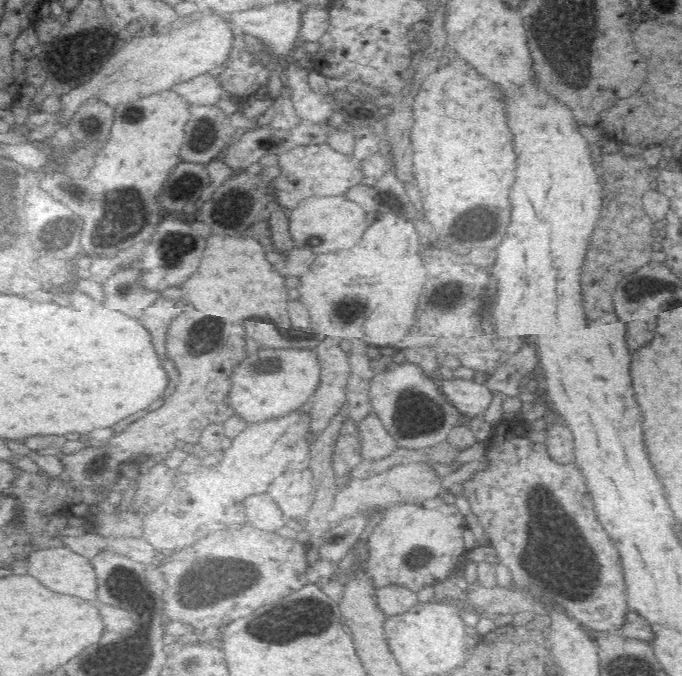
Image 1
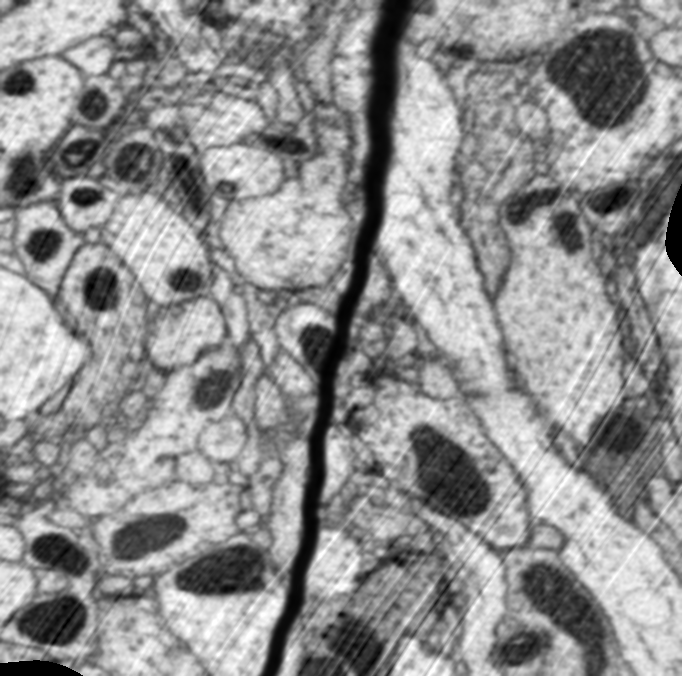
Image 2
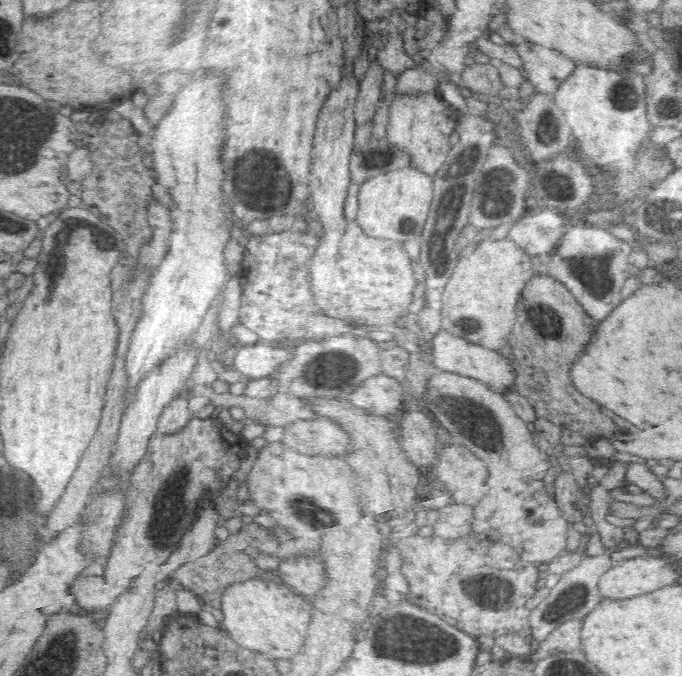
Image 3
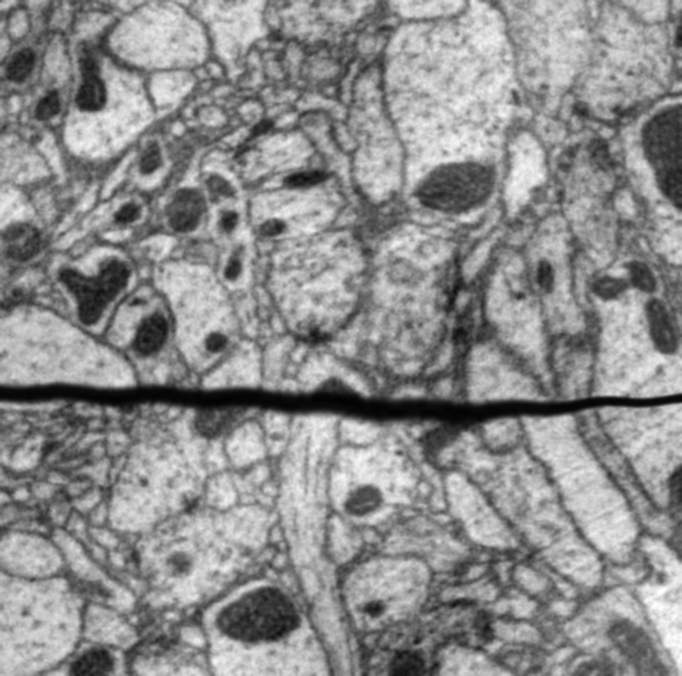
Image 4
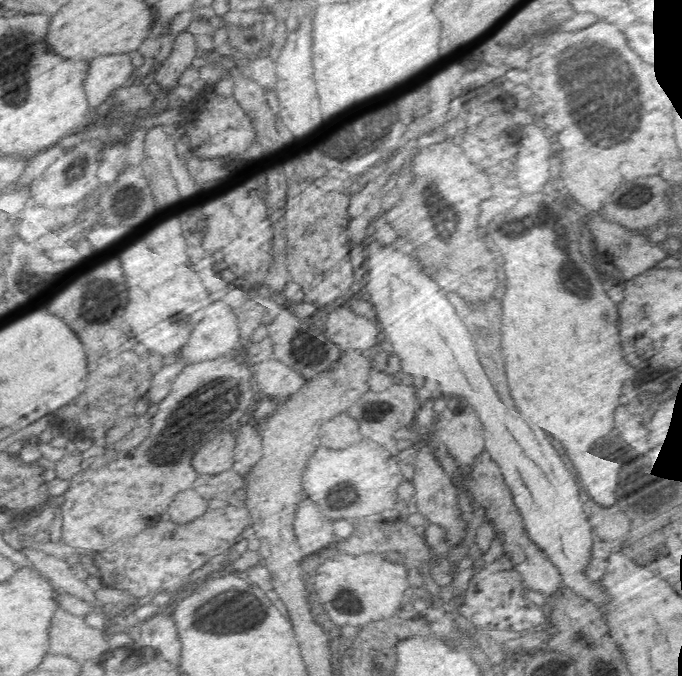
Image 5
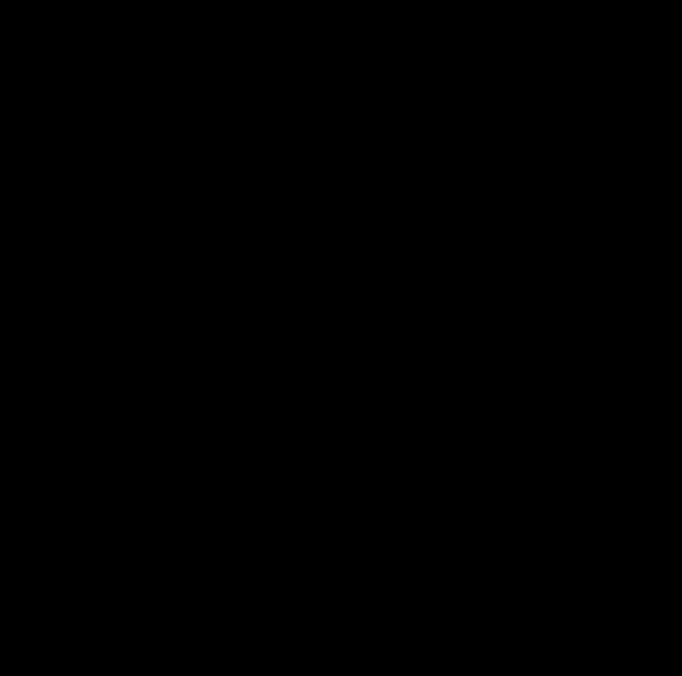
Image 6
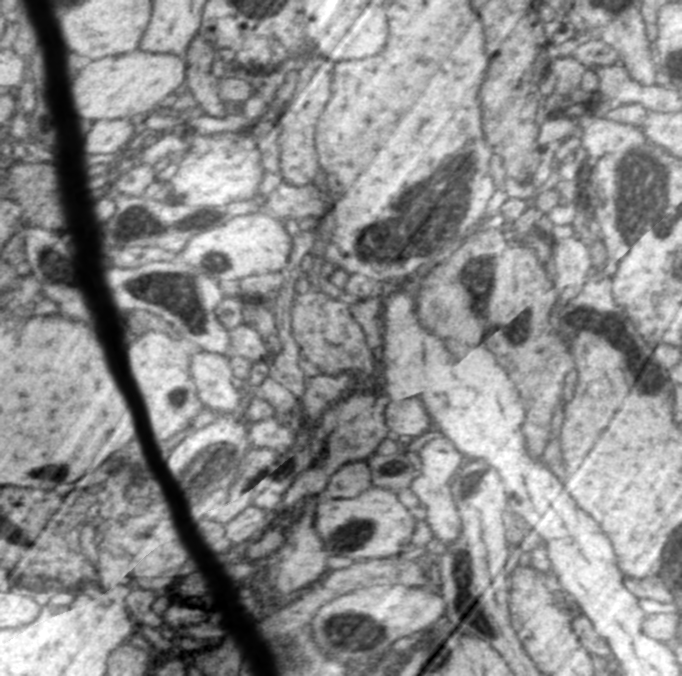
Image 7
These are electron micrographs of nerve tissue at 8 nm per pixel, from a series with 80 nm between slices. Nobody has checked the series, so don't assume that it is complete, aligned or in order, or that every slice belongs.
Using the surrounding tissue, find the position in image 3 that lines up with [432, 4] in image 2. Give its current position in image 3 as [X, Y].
[168, 36]

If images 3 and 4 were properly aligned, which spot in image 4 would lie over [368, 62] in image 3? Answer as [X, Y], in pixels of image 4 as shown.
[334, 107]

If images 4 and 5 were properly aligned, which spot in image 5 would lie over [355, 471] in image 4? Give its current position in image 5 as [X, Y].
[326, 472]

